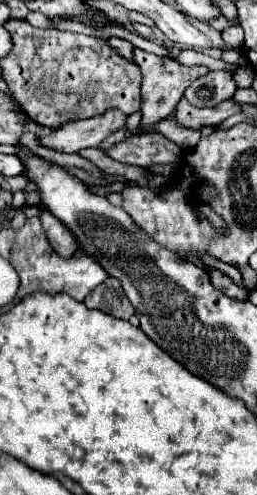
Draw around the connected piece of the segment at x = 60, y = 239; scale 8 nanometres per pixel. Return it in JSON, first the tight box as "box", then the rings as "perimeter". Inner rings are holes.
{"box":[41,209,79,257],"perimeter":[[[41,209],[41,225],[47,233],[47,239],[51,243],[51,247],[59,253],[59,255],[65,255],[65,257],[71,257],[71,253],[75,253],[75,249],[79,247],[79,243],[75,241],[75,237],[71,235],[71,231],[57,219],[53,217],[47,209]]]}

